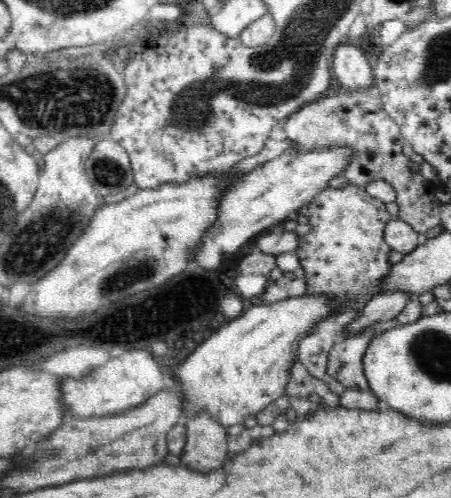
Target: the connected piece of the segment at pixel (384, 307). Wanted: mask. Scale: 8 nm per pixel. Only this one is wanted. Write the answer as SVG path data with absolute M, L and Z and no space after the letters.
M392 291L372 297L372 300L368 300L368 304L362 308L361 316L348 324L339 338L350 333L359 333L376 322L394 321L402 313L404 306L410 302L411 297L414 295L404 291Z

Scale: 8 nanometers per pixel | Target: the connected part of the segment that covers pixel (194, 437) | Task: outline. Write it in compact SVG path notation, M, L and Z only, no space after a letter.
M203 410L181 421L186 427L182 464L200 473L214 470L228 458L227 429Z

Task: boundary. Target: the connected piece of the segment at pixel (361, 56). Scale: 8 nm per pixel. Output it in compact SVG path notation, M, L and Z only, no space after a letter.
M340 44L333 53L331 63L336 84L346 91L359 91L373 85L373 70L366 54L356 44Z

